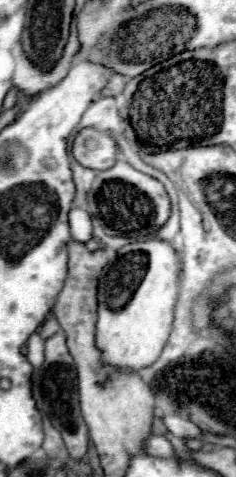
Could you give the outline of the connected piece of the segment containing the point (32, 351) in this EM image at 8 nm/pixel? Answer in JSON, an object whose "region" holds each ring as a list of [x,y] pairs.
{"region":[[[32,334],[26,344],[26,356],[34,368],[42,366],[44,362],[44,340],[38,334]]]}

